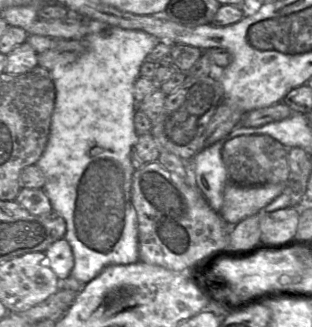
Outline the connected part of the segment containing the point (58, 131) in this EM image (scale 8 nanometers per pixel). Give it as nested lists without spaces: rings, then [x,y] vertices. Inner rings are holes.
[[[85,19],[85,22],[87,23],[87,34],[81,40],[87,42],[87,51],[75,61],[58,61],[50,71],[55,86],[55,106],[47,145],[43,154],[35,163],[45,175],[43,190],[50,200],[53,211],[60,214],[66,222],[64,237],[70,244],[74,256],[74,267],[70,276],[83,284],[87,284],[97,277],[107,266],[133,264],[139,261],[138,219],[131,199],[132,177],[135,171],[133,149],[139,137],[134,127],[134,115],[137,110],[137,103],[134,98],[134,85],[140,77],[140,68],[146,61],[146,57],[161,42],[157,37],[143,31],[126,30],[92,19]]]

